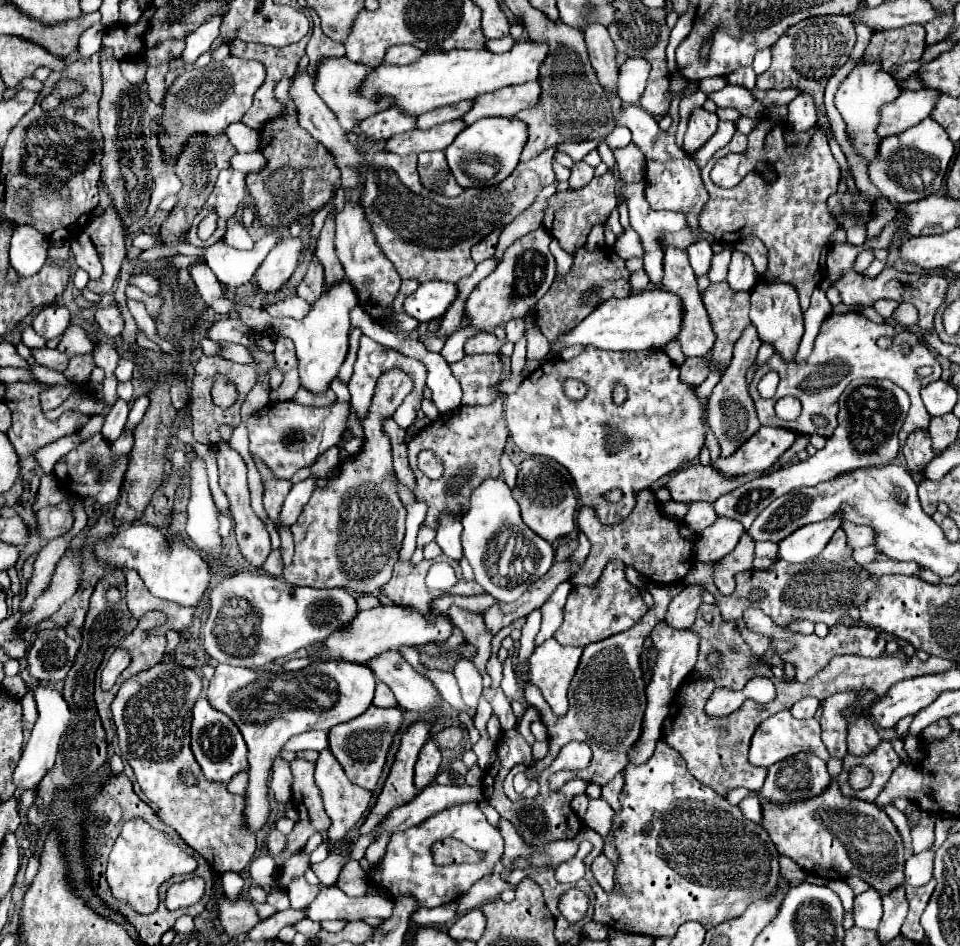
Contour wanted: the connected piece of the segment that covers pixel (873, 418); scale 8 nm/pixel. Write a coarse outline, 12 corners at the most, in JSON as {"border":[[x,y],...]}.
{"border":[[853,380],[839,426],[805,462],[713,504],[749,528],[775,498],[887,466],[909,410],[891,380]]}

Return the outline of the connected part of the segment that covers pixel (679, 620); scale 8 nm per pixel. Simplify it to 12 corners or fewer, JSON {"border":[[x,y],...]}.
{"border":[[703,586],[683,588],[667,606],[665,622],[689,628]]}

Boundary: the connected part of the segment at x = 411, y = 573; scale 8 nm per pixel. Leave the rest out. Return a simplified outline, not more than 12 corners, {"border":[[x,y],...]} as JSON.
{"border":[[431,560],[397,562],[385,596],[405,608],[429,612],[441,596],[425,584]]}

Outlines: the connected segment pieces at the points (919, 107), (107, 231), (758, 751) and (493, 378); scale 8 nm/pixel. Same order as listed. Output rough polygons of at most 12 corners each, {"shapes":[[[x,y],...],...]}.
{"shapes":[[[903,88],[881,110],[881,136],[895,136],[929,118],[941,92]],[[113,208],[85,226],[103,262],[87,288],[107,294],[125,258],[125,228]],[[789,710],[767,718],[751,738],[749,762],[765,766],[811,752],[829,760],[815,718]],[[465,356],[451,364],[465,406],[499,396],[503,360]]]}

